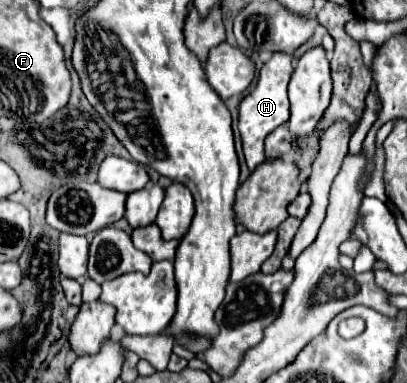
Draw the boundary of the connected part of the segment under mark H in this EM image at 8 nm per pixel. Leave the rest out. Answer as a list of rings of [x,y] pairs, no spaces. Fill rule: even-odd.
[[[272,54],[272,58],[262,66],[260,70],[260,78],[256,88],[240,102],[240,116],[238,116],[238,130],[240,130],[240,138],[242,138],[242,148],[244,148],[244,158],[250,170],[254,170],[258,164],[262,164],[266,160],[264,156],[264,138],[278,128],[280,124],[284,124],[290,118],[290,102],[288,102],[288,82],[292,76],[292,54]]]

